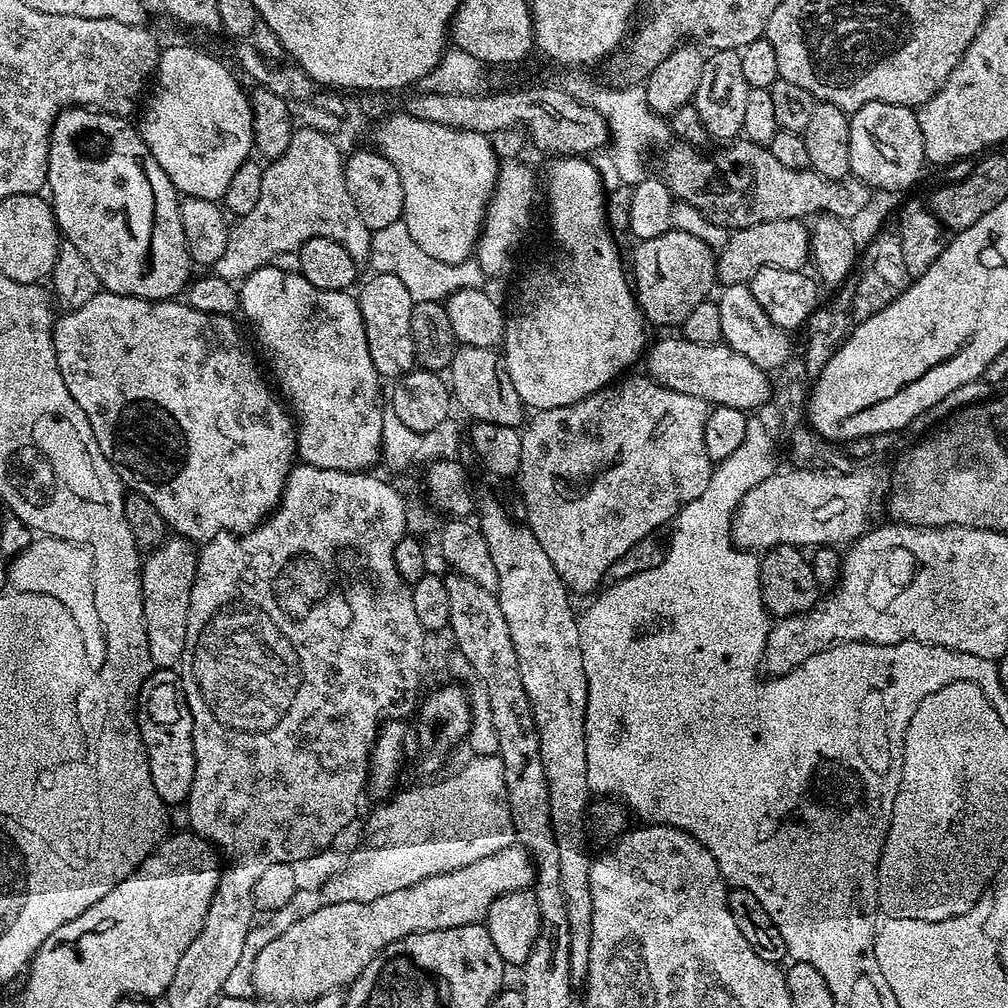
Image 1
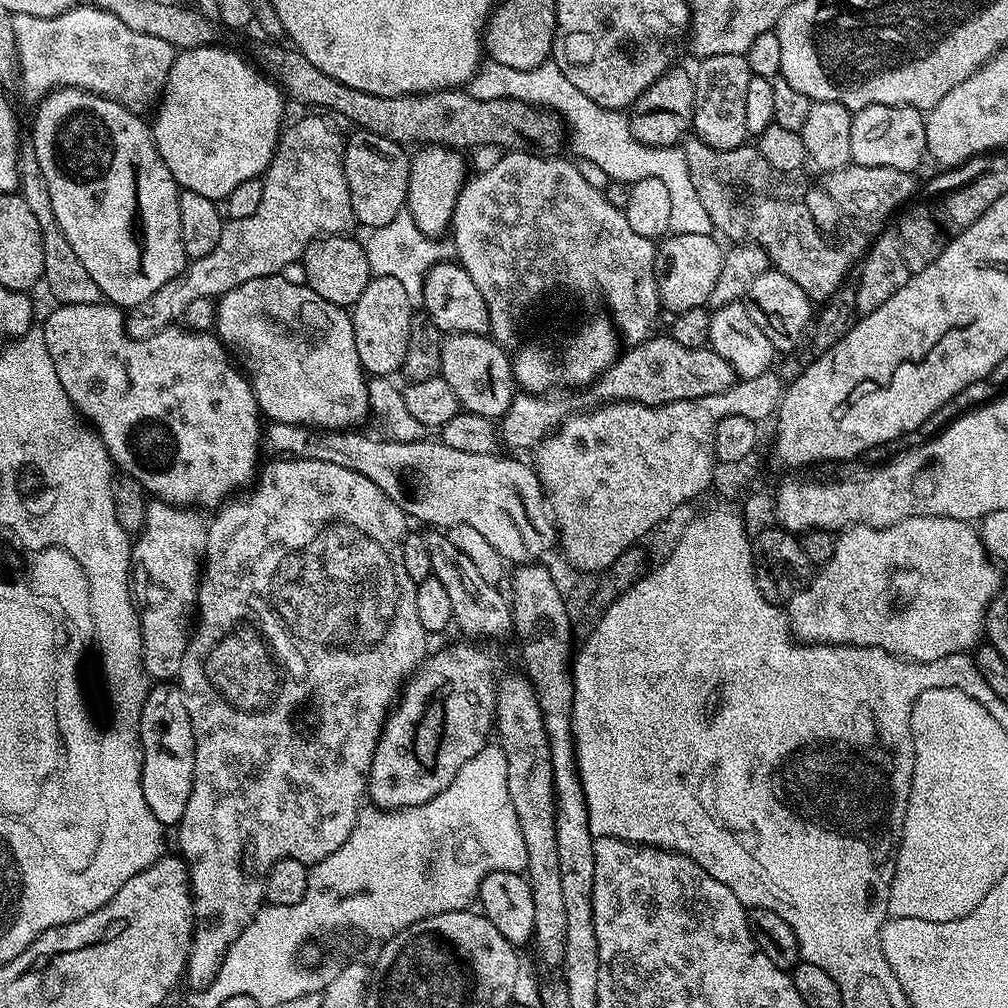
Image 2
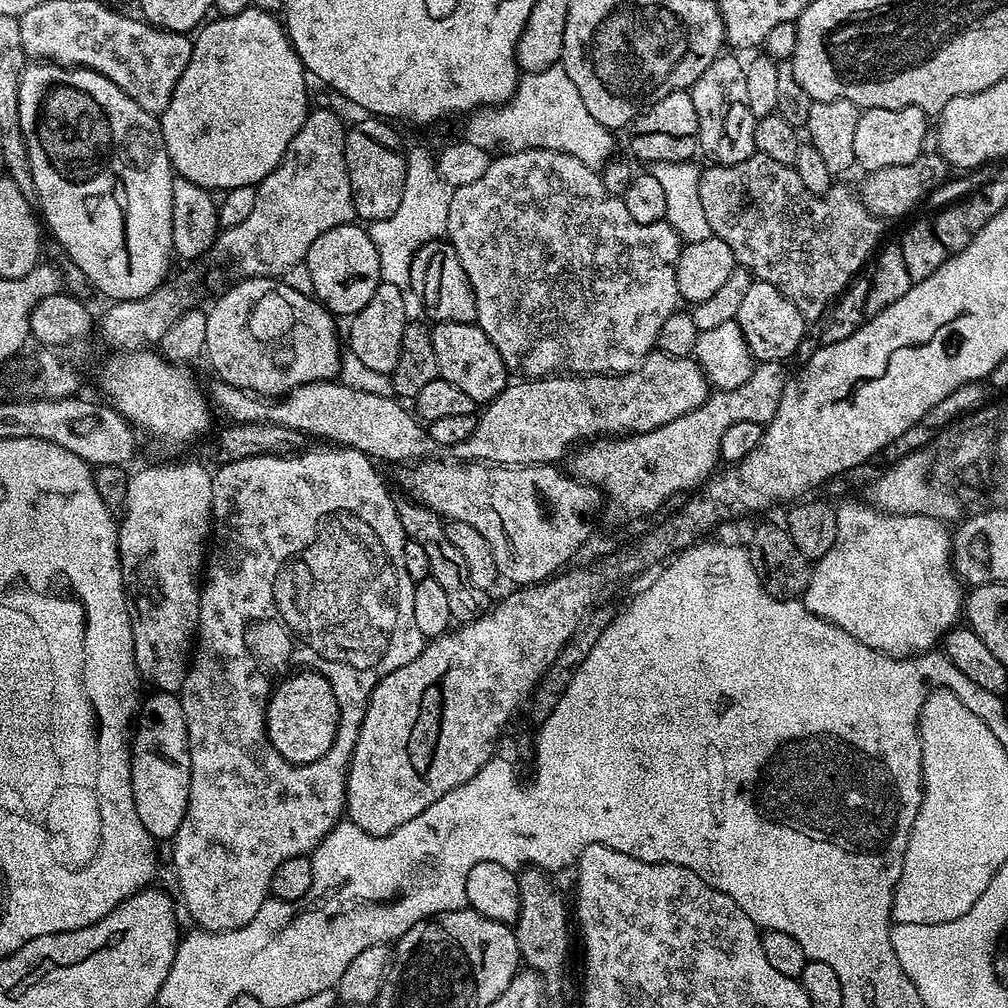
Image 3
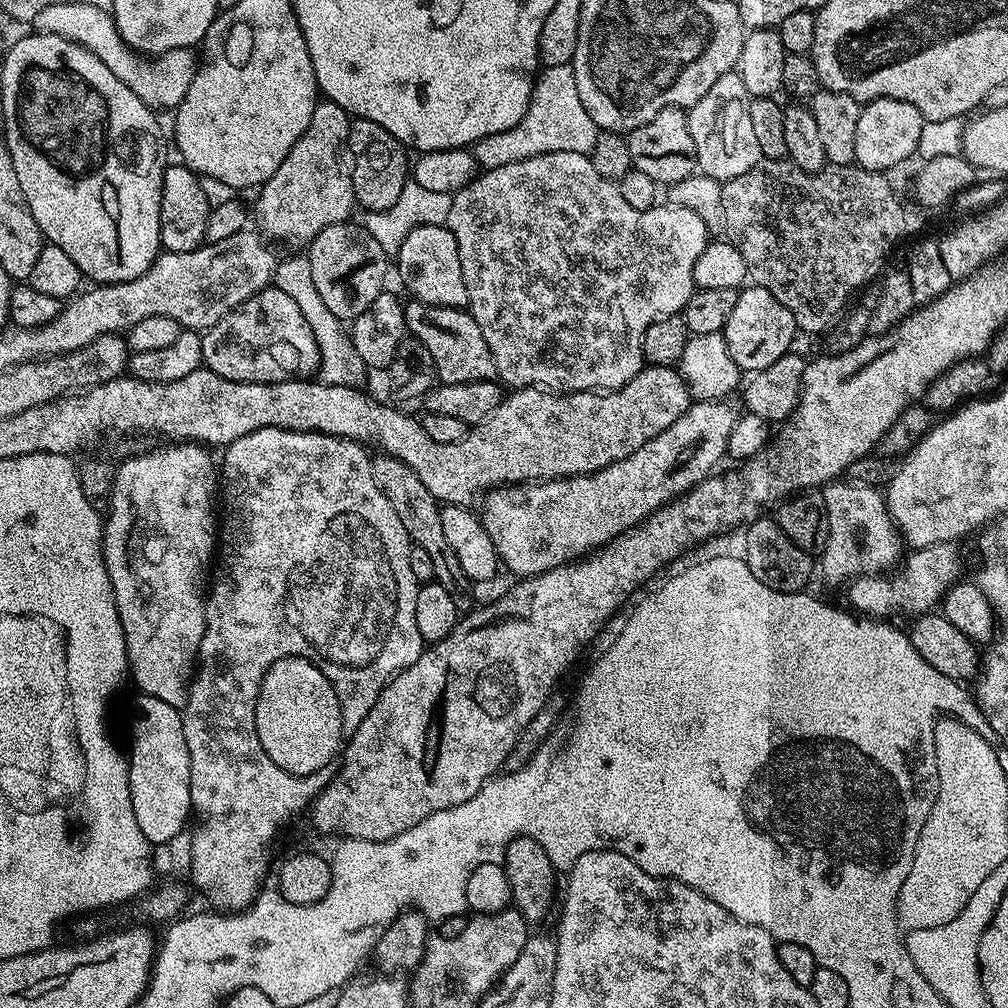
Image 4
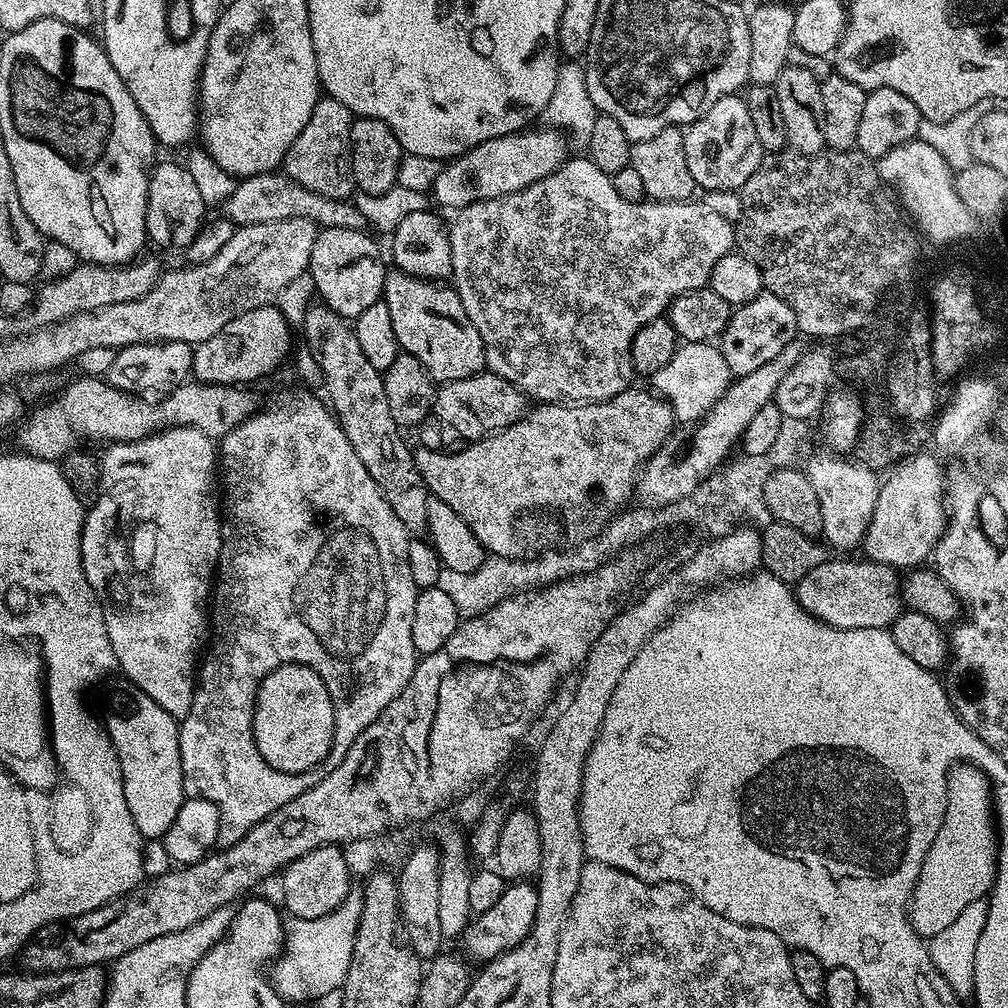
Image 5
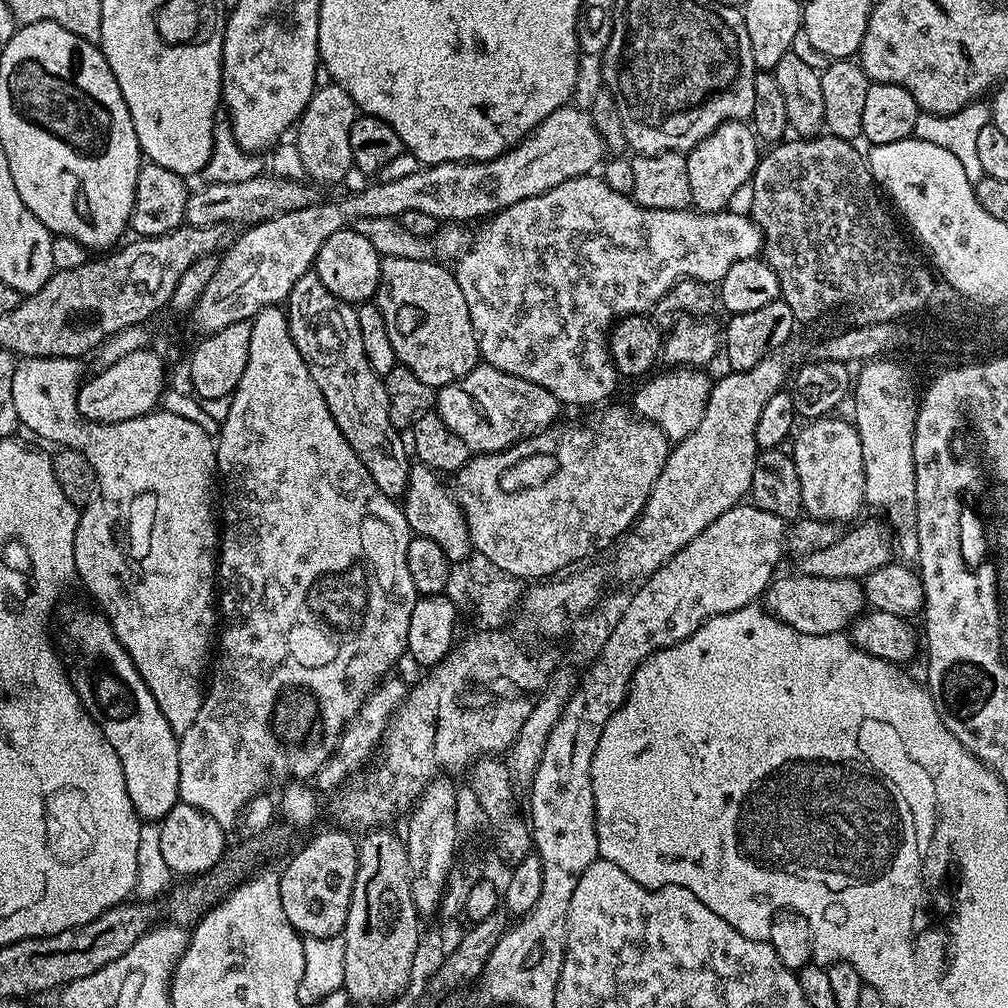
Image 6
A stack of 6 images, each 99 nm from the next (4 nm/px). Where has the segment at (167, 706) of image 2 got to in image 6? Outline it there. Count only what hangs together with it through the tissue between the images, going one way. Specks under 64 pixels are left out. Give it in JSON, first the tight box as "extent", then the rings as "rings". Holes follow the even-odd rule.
{"extent":[64,610,180,822],"rings":[[[99,610],[93,612],[76,612],[68,620],[64,632],[68,635],[68,644],[77,652],[70,660],[70,679],[72,689],[78,694],[82,706],[98,722],[98,726],[106,734],[106,742],[114,746],[114,754],[122,762],[122,774],[126,774],[126,794],[130,794],[130,802],[134,802],[134,810],[141,821],[160,822],[170,814],[170,810],[180,799],[178,790],[178,750],[180,741],[174,730],[170,730],[170,722],[166,722],[161,704],[154,702],[154,694],[142,682],[142,674],[138,674],[138,666],[126,654],[122,642],[112,629],[112,623]]]}

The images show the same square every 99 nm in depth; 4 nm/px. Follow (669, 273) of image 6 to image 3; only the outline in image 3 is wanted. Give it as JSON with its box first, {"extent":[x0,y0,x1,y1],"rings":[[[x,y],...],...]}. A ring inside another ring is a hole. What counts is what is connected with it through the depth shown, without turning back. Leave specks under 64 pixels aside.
{"extent":[447,149,682,378],"rings":[[[526,149],[524,151],[509,151],[508,156],[500,156],[491,161],[486,170],[486,174],[482,174],[482,178],[477,178],[475,182],[470,182],[470,186],[462,186],[455,189],[452,201],[449,203],[449,222],[447,239],[452,244],[454,250],[458,254],[458,258],[462,262],[462,270],[466,270],[466,278],[472,287],[472,293],[476,299],[478,306],[478,314],[476,315],[476,323],[480,329],[486,334],[486,338],[490,338],[490,342],[494,342],[494,346],[498,350],[498,354],[502,358],[502,362],[508,367],[509,373],[515,374],[520,378],[547,378],[553,374],[583,374],[585,376],[619,376],[621,372],[629,372],[638,367],[639,364],[647,358],[649,352],[656,348],[656,339],[658,338],[658,330],[662,330],[662,322],[666,322],[666,318],[670,318],[670,314],[678,311],[678,305],[681,303],[682,297],[678,290],[678,278],[676,277],[676,263],[680,257],[682,241],[678,233],[671,228],[664,220],[658,222],[650,222],[643,224],[642,222],[634,222],[634,218],[630,218],[630,210],[626,210],[623,199],[619,196],[611,196],[606,190],[606,186],[602,186],[600,181],[600,173],[595,168],[588,168],[578,158],[572,157],[568,153],[555,152],[552,149]]]}

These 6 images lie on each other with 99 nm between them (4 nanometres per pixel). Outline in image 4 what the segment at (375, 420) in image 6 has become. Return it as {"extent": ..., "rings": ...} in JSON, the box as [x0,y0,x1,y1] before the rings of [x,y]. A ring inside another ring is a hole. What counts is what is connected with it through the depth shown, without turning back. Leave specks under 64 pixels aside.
{"extent":[372,454,465,590],"rings":[[[383,454],[372,456],[372,473],[374,482],[378,482],[378,490],[382,490],[390,506],[394,506],[394,514],[402,518],[402,526],[406,526],[409,541],[415,547],[426,550],[426,554],[430,554],[434,562],[435,583],[443,584],[449,590],[456,590],[459,584],[463,585],[465,579],[462,566],[458,566],[458,558],[455,557],[454,550],[450,550],[450,542],[446,542],[446,533],[442,530],[441,505],[434,498],[434,494],[426,490],[418,474],[414,474],[414,470],[406,466],[406,462]]]}

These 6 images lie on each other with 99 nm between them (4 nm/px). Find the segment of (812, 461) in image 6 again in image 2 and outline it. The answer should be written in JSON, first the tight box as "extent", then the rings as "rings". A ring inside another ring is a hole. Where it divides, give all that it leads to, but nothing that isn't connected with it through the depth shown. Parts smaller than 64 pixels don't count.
{"extent":[786,516,1002,664],"rings":[[[915,516],[885,528],[853,524],[852,527],[843,529],[836,536],[834,554],[830,554],[830,562],[826,562],[813,575],[811,582],[801,592],[794,594],[794,598],[788,600],[786,605],[788,624],[792,627],[793,637],[805,644],[853,644],[863,648],[881,648],[891,656],[899,656],[918,664],[929,664],[946,658],[950,654],[971,653],[981,643],[984,636],[984,615],[988,613],[990,602],[1000,593],[1002,587],[999,570],[1001,571],[997,561],[984,551],[979,531],[966,520],[955,520],[945,516]]]}

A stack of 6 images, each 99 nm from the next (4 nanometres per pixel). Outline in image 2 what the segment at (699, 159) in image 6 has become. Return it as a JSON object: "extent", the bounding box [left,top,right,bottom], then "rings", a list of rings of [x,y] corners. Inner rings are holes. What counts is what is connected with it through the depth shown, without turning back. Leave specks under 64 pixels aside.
{"extent":[692,54,752,150],"rings":[[[744,54],[705,56],[694,71],[696,81],[696,109],[692,128],[702,142],[718,150],[745,147],[750,133],[746,130],[746,86],[750,86],[752,71]]]}

